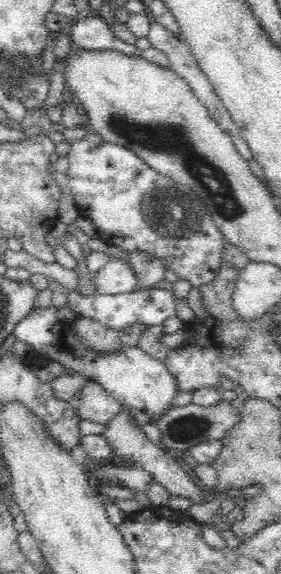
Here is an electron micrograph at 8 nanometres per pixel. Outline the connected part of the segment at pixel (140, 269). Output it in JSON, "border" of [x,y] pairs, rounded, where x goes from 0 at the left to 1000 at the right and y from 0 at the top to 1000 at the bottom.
{"border":[[[445,439],[459,449],[459,460],[470,463],[480,483],[488,483],[488,498],[480,507],[544,503],[562,491],[577,491],[591,470],[591,460],[562,449],[544,449],[534,443],[512,439]]]}

